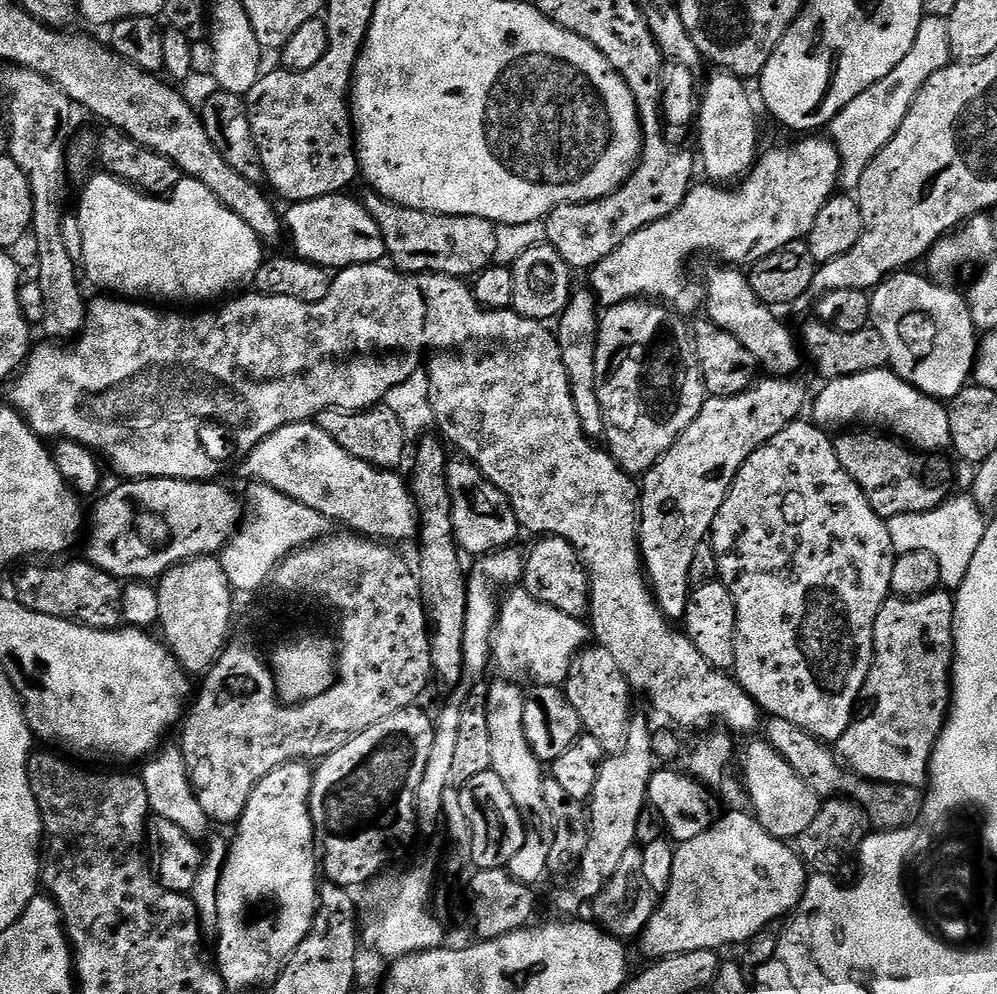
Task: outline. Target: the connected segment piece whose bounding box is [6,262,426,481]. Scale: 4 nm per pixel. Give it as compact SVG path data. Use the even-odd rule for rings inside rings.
M387 263L359 264L353 268L342 268L335 273L330 294L322 302L298 302L298 298L281 296L264 296L253 291L252 296L237 295L219 306L212 306L209 312L200 312L197 316L183 316L180 312L159 312L159 307L148 302L137 302L132 298L104 298L108 300L91 301L84 328L78 339L63 352L56 342L37 343L28 353L24 367L7 385L7 403L11 404L23 416L36 435L49 441L73 440L85 448L95 450L105 461L112 463L114 471L120 478L145 480L146 478L174 478L175 480L210 480L215 481L220 472L220 464L204 449L200 441L200 427L207 420L217 420L228 427L232 440L241 448L241 453L252 451L262 438L282 430L287 424L302 424L311 421L319 412L327 408L339 408L341 412L363 412L377 407L394 390L394 386L406 382L410 374L421 371L422 357L426 352L424 331L426 330L426 302L422 290L416 285L411 275L405 274Z

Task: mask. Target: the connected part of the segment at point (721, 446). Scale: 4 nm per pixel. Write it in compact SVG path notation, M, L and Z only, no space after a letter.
M760 378L742 394L714 396L705 399L698 418L694 418L694 422L690 422L690 426L686 426L686 430L677 438L674 446L670 446L670 450L666 450L666 454L656 461L656 465L643 473L640 490L640 559L644 561L644 571L648 577L648 583L652 585L652 592L656 595L656 605L664 611L669 620L680 622L684 619L688 597L691 596L693 589L690 582L690 566L694 563L694 553L698 550L700 544L709 539L714 518L718 514L718 510L722 510L722 502L726 502L728 492L736 480L738 470L742 470L742 466L748 461L750 454L754 454L754 450L758 450L763 444L768 444L770 438L774 438L774 434L782 434L782 430L786 430L786 426L795 424L801 419L800 411L803 410L804 403L806 403L805 408L809 403L810 392L808 396L807 390L798 381L799 379L796 378Z

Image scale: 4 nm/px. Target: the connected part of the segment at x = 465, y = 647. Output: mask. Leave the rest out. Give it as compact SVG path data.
M519 547L499 548L481 556L471 565L467 573L468 589L466 590L466 630L462 634L462 658L464 659L464 680L469 685L481 683L485 679L484 671L492 659L492 636L496 633L498 605L505 590L512 590L524 579L524 557Z

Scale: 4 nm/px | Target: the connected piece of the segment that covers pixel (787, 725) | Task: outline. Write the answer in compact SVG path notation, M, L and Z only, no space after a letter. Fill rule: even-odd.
M771 717L764 726L769 744L780 754L800 778L821 798L830 794L840 794L842 798L856 803L866 813L869 825L879 830L883 824L896 824L900 828L910 828L922 816L922 806L926 803L925 791L919 787L900 785L889 781L867 779L846 769L835 751L823 741L812 736L801 727L794 726L786 719ZM830 748L830 749L829 749Z

